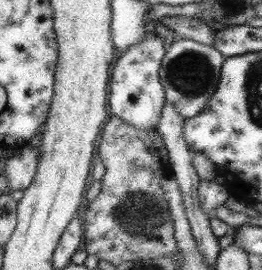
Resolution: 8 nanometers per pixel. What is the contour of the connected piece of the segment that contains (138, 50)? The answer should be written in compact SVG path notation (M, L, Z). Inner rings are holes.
M152 32L144 35L142 42L130 46L112 67L107 85L108 109L112 116L125 121L134 130L155 129L159 122L165 93L158 71L164 55L164 43Z

